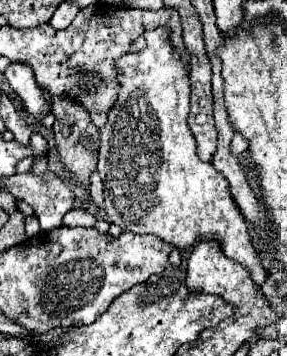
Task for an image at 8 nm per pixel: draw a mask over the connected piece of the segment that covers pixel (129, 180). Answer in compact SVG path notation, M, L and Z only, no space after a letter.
M168 29L146 31L146 49L138 53L126 53L116 59L114 69L118 73L118 99L108 113L108 121L100 133L100 149L98 149L98 173L104 181L104 209L108 223L118 225L120 229L128 229L134 233L152 233L160 239L176 245L178 249L186 249L196 245L198 239L216 239L222 245L222 251L238 263L242 263L250 273L256 285L266 281L266 269L262 267L248 235L248 223L240 213L238 205L230 195L230 185L226 177L214 169L212 163L204 163L196 155L196 139L190 133L186 123L190 105L190 79L186 63L178 51L174 51L170 43Z

